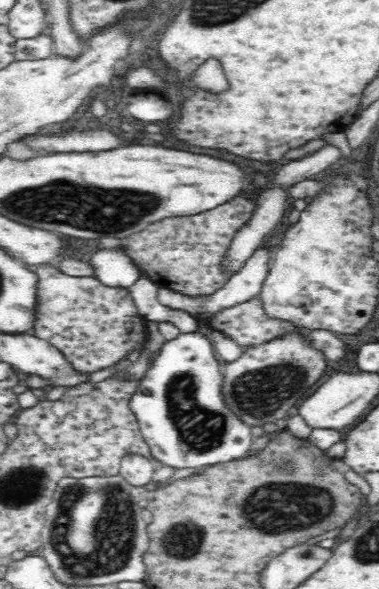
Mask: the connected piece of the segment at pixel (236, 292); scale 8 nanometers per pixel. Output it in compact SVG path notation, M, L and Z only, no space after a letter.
M261 244L243 261L243 264L229 277L229 280L211 296L190 298L179 294L177 291L172 291L163 287L157 289L157 300L168 307L175 309L183 309L190 316L194 317L195 311L199 311L199 315L206 315L220 311L223 307L233 306L235 303L240 303L250 299L253 295L259 295L262 282L267 276L269 264L269 248L267 244Z

